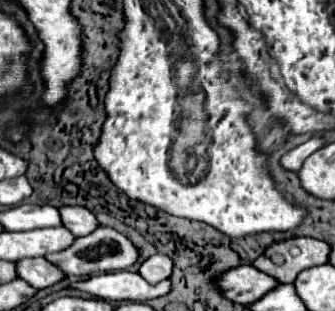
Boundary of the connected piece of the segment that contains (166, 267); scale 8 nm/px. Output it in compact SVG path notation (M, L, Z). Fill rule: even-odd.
M157 253L139 265L139 275L149 283L159 283L163 279L169 279L171 269L173 269L173 261L167 255Z

